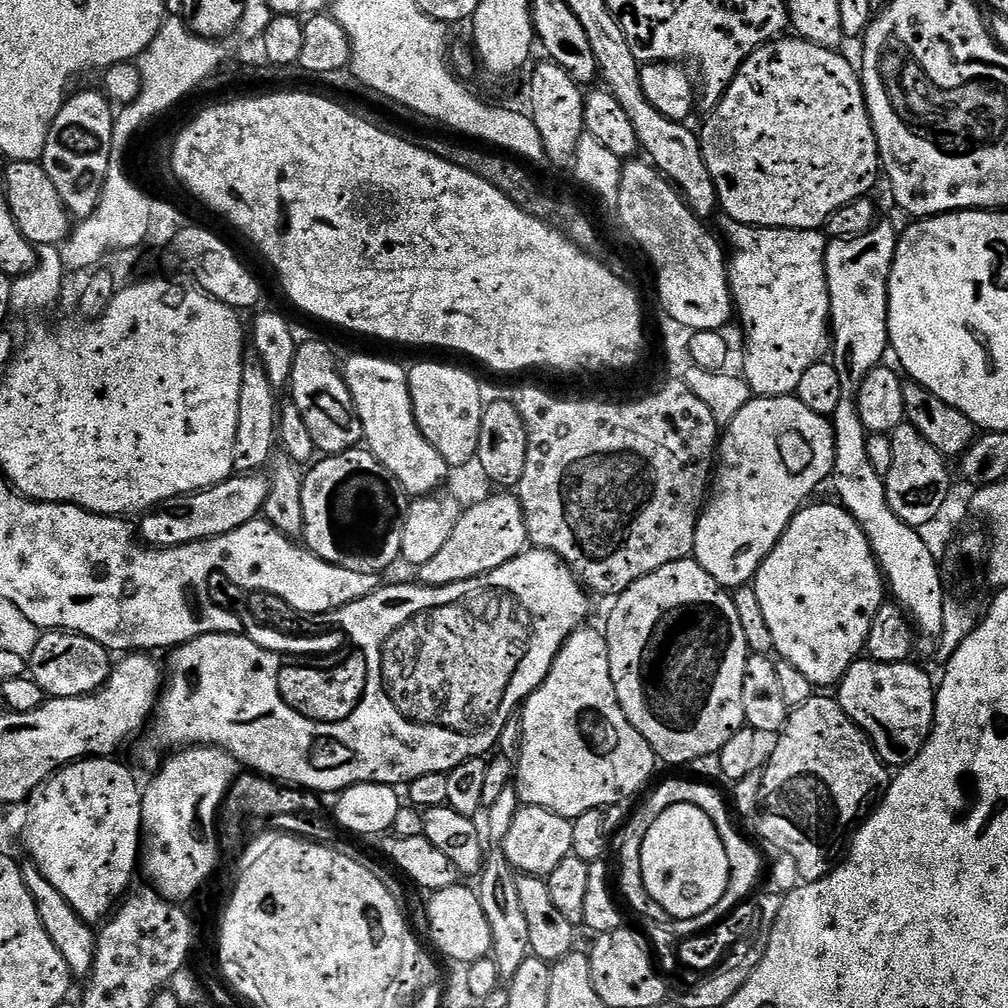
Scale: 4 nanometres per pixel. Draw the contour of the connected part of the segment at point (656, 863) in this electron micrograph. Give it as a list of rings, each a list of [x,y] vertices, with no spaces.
[[[675,804],[674,806],[670,806],[670,810],[659,810],[655,815],[651,817],[652,825],[650,826],[650,830],[646,830],[646,842],[640,844],[641,877],[644,880],[646,890],[650,894],[650,898],[654,898],[654,902],[658,902],[658,906],[662,906],[662,910],[666,910],[672,920],[697,918],[700,914],[706,913],[706,910],[710,910],[712,906],[716,906],[719,899],[726,894],[727,882],[730,878],[730,862],[727,860],[729,845],[720,837],[723,836],[721,829],[717,828],[716,823],[696,804]]]

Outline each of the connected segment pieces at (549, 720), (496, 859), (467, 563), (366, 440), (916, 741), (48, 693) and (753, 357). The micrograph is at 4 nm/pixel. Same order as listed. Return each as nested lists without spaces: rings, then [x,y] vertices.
[[[581,626],[575,632],[568,635],[568,640],[560,648],[559,654],[554,658],[546,678],[533,690],[532,695],[524,701],[522,715],[519,717],[521,722],[521,738],[519,742],[518,763],[515,765],[514,785],[520,803],[529,808],[545,808],[570,821],[577,820],[579,816],[586,814],[586,810],[605,808],[611,804],[627,801],[629,799],[627,796],[634,795],[651,778],[652,771],[655,770],[656,764],[658,765],[658,757],[655,750],[648,745],[646,738],[642,738],[642,734],[638,734],[638,730],[634,730],[634,726],[626,718],[626,714],[616,697],[614,682],[610,678],[610,654],[608,653],[607,635],[601,629],[599,632],[596,628],[588,627]]]
[[[502,850],[492,851],[485,857],[484,869],[478,877],[477,892],[480,893],[482,908],[490,922],[492,934],[492,959],[498,966],[500,979],[509,982],[515,976],[530,952],[529,931],[526,914],[519,901],[517,873]]]
[[[491,494],[484,502],[461,511],[454,534],[450,534],[446,546],[442,546],[442,550],[438,550],[430,562],[419,565],[419,583],[446,586],[466,578],[478,578],[490,570],[498,570],[498,566],[510,562],[529,547],[524,511],[519,499],[512,494],[500,495],[504,496]]]
[[[352,356],[345,364],[343,361],[342,375],[354,398],[356,413],[364,431],[363,443],[368,451],[374,454],[374,458],[378,458],[378,462],[382,462],[382,466],[386,466],[388,473],[403,486],[409,497],[419,498],[435,493],[439,489],[436,487],[439,484],[441,487],[442,482],[447,481],[450,465],[444,461],[442,454],[438,454],[438,450],[434,450],[434,446],[430,446],[430,442],[426,442],[422,430],[418,430],[405,365],[395,364],[392,360],[383,360],[380,356]]]
[[[861,658],[848,667],[848,672],[838,685],[838,699],[844,713],[864,731],[876,747],[880,759],[889,766],[903,766],[918,758],[918,754],[924,749],[924,743],[928,741],[928,735],[932,732],[932,719],[936,709],[934,680],[912,663],[880,664],[871,658]]]
[[[48,630],[27,653],[27,675],[42,686],[45,697],[61,700],[76,696],[89,696],[103,688],[114,667],[113,657],[107,648],[77,632]]]
[[[726,215],[719,217],[720,226],[724,230],[728,239],[732,242],[732,250],[729,261],[730,290],[738,318],[742,320],[744,332],[746,334],[746,354],[744,356],[744,370],[742,376],[746,379],[755,397],[764,399],[766,397],[784,397],[793,395],[798,386],[799,379],[802,378],[810,366],[819,363],[827,353],[830,344],[830,319],[831,308],[829,306],[829,286],[826,282],[825,274],[825,250],[827,248],[827,237],[819,230],[804,231],[797,228],[766,228],[753,227],[750,224],[738,223]]]

